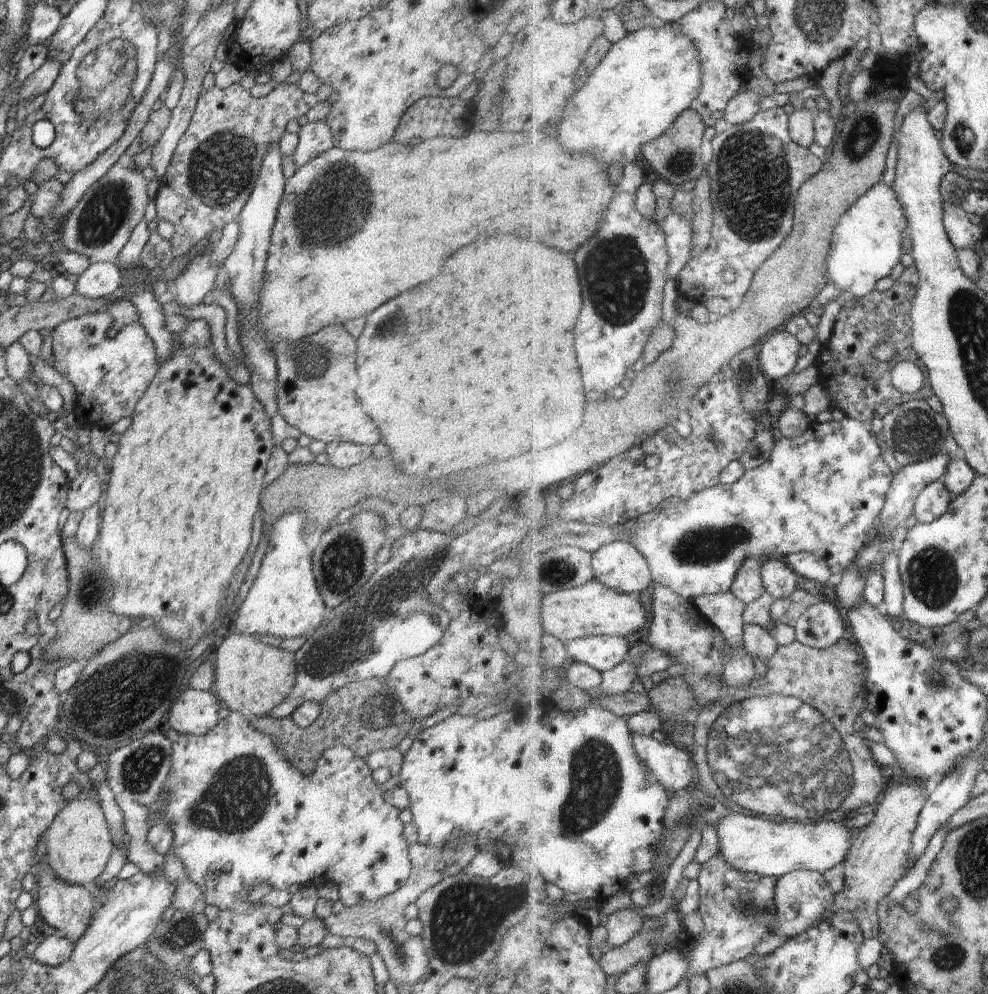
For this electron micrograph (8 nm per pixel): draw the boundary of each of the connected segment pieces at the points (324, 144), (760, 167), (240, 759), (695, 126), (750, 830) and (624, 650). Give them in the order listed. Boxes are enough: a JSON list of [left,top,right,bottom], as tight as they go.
[[291,122,334,169],[678,107,825,302],[146,712,412,914],[642,109,708,189],[717,812,857,879],[566,636,632,673]]

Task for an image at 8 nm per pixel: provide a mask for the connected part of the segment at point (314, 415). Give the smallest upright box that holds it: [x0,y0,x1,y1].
[274,324,382,445]

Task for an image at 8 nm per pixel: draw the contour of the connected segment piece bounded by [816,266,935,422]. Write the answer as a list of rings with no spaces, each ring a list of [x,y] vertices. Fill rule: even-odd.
[[[919,268],[905,269],[902,276],[895,281],[889,291],[879,292],[859,299],[855,308],[842,308],[829,342],[824,344],[817,360],[820,368],[820,383],[828,389],[832,409],[840,409],[846,416],[872,422],[884,418],[897,406],[914,398],[928,400],[935,394],[929,373],[926,371],[926,386],[918,396],[904,394],[893,381],[893,370],[904,361],[912,361],[925,368],[924,360],[914,350],[914,322],[912,311],[914,300],[921,281]],[[892,341],[896,346],[896,358],[892,362],[882,362],[876,358],[874,350],[878,344]]]

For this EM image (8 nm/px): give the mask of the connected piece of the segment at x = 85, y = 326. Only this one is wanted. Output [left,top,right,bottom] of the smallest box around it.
[50,312,159,431]

